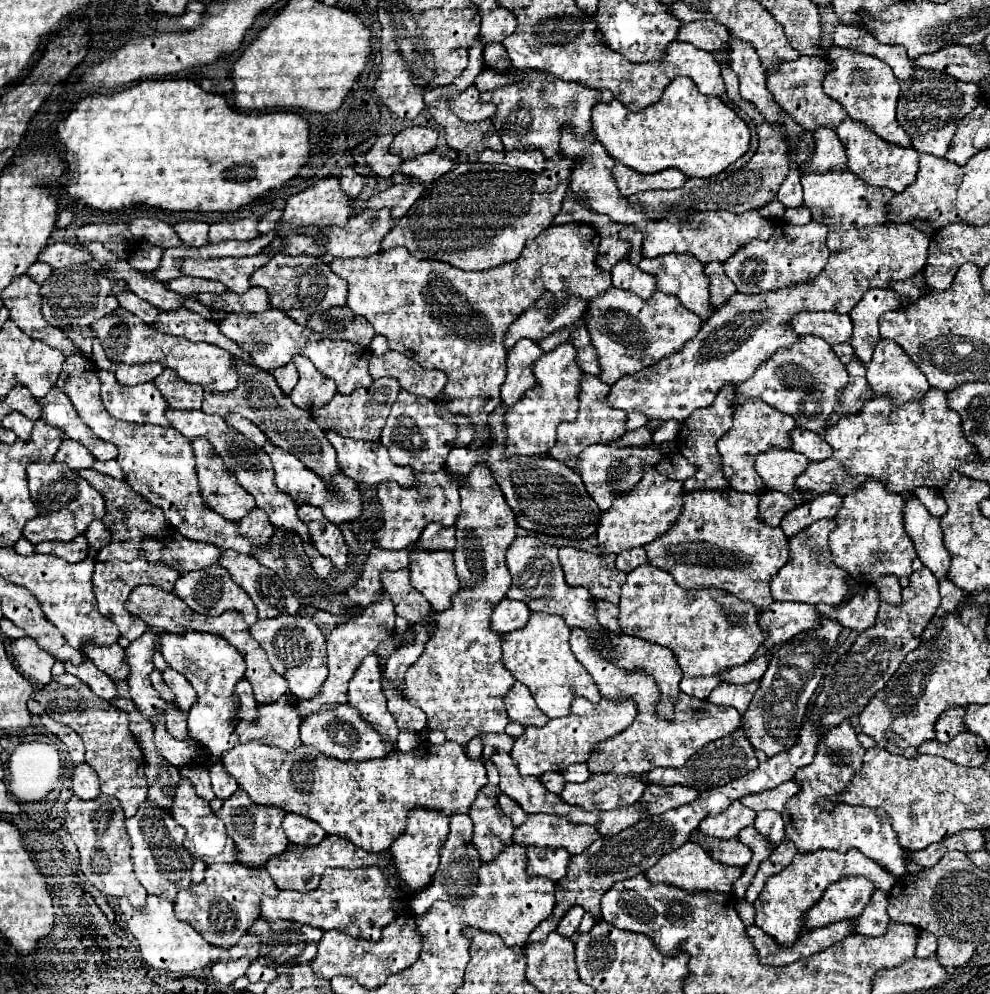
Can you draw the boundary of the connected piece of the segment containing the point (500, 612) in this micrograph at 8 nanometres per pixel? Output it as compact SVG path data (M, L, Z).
M503 598L493 610L491 628L495 632L501 632L501 634L511 632L511 630L519 630L519 628L523 628L527 624L529 614L531 614L531 610L527 610L525 602Z

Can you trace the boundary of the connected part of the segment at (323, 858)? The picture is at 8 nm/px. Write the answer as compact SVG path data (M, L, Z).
M327 836L319 846L295 846L289 844L289 848L283 854L271 856L271 860L267 860L265 868L271 874L273 882L277 884L277 888L285 888L285 890L313 890L319 886L319 878L323 876L325 868L363 868L363 866L385 866L389 862L389 854L387 852L379 852L379 854L369 854L363 848L351 844L345 838L339 836Z

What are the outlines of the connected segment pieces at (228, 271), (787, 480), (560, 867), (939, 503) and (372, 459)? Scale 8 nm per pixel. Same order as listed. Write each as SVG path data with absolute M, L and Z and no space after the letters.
M263 248L259 254L255 256L243 256L243 258L211 258L211 260L185 260L181 264L183 274L187 276L197 276L197 278L209 278L209 280L219 280L221 284L225 284L231 292L243 294L251 288L251 274L265 266L263 262L263 252L267 252L267 248Z
M771 446L759 454L759 458L755 458L755 470L761 476L763 484L769 490L777 490L787 496L801 494L795 488L795 478L805 470L807 464L809 460L791 448L779 450Z
M525 846L525 854L527 854L527 874L529 876L545 876L557 882L567 874L567 864L569 864L571 854L563 848Z
M919 488L913 492L917 496L917 500L937 518L941 518L945 512L947 512L947 504L943 500L943 496L939 494L939 490L933 490L933 488Z
M325 432L329 442L333 444L333 448L337 450L337 462L339 468L343 470L343 474L347 474L349 478L353 478L357 484L369 484L369 486L377 486L381 482L397 482L401 486L415 486L415 470L411 470L409 466L395 466L389 458L389 452L383 444L379 442L363 442L363 440L353 440L353 438L343 438L335 432Z

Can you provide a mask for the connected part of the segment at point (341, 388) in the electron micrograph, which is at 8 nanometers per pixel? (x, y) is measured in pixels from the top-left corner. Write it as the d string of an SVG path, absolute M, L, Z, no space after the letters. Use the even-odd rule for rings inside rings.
M269 308L263 314L227 314L225 320L219 324L219 330L237 342L245 352L253 356L253 362L261 370L275 370L279 366L285 366L293 354L307 356L315 368L327 376L335 378L337 392L351 394L357 388L357 382L373 382L373 378L367 372L367 364L371 358L371 350L363 346L355 346L345 340L329 340L319 336L317 332L297 324L281 310Z

